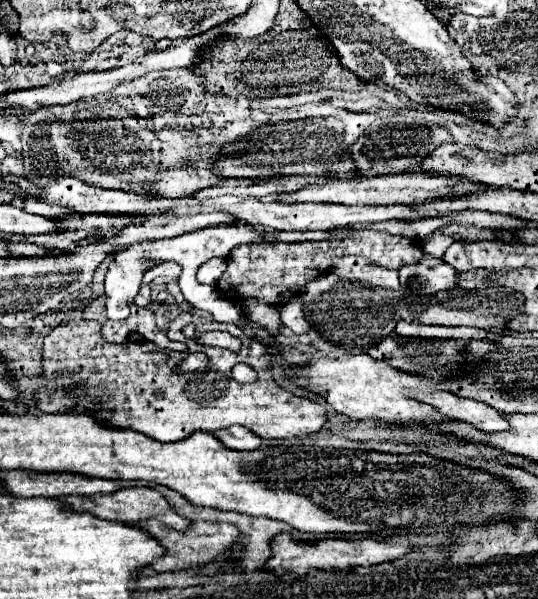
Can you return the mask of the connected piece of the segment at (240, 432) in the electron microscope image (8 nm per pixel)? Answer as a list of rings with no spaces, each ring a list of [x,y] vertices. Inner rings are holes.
[[[232,425],[226,429],[220,429],[214,433],[226,447],[232,447],[236,451],[256,451],[262,447],[264,439],[252,435],[252,431],[246,431],[246,427]]]

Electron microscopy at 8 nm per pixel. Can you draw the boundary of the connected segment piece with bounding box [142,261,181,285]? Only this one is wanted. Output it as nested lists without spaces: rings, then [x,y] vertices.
[[[164,262],[146,271],[142,278],[142,285],[150,285],[157,277],[178,278],[181,275],[181,267],[175,262]]]

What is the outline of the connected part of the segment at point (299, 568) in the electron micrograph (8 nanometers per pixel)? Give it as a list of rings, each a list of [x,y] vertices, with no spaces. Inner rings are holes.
[[[288,533],[276,535],[272,539],[272,557],[266,563],[266,569],[284,573],[284,571],[294,571],[298,575],[308,573],[308,569],[346,569],[352,565],[376,565],[384,561],[394,561],[402,557],[406,551],[410,551],[410,543],[406,539],[400,539],[398,543],[384,543],[384,541],[374,541],[370,537],[328,537],[322,541],[296,541]]]

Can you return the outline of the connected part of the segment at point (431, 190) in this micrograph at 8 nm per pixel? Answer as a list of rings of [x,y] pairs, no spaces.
[[[422,171],[386,173],[360,181],[336,181],[326,185],[308,185],[296,193],[280,193],[276,203],[298,203],[298,201],[326,201],[344,205],[388,205],[388,203],[428,203],[428,199],[444,199],[444,195],[472,195],[472,191],[488,191],[490,187],[474,187],[462,179],[440,179],[440,175],[424,175]]]

